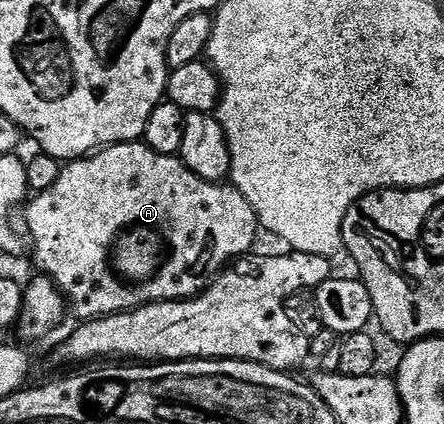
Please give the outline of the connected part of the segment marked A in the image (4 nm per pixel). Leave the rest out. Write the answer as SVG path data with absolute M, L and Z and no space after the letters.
M142 141L137 142L122 142L116 146L108 146L90 156L84 156L68 161L66 165L60 169L59 175L57 176L57 184L53 184L53 188L48 190L38 191L26 203L25 209L27 208L27 230L26 233L29 235L30 245L33 247L33 256L35 252L35 262L40 266L42 273L46 277L51 278L55 282L55 287L62 292L66 305L76 314L76 319L79 320L90 320L93 318L104 318L110 314L123 314L127 310L136 310L139 306L147 306L150 302L178 302L184 298L197 298L212 282L216 281L217 275L224 269L223 266L230 258L239 258L251 245L255 242L255 237L261 234L261 227L259 224L259 218L253 212L253 208L245 200L245 196L241 196L241 192L236 190L234 185L231 184L220 184L218 182L210 182L209 180L201 180L201 176L197 176L192 170L187 169L187 165L183 163L183 159L174 154L159 154L153 148L149 148Z

